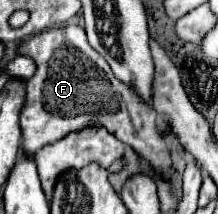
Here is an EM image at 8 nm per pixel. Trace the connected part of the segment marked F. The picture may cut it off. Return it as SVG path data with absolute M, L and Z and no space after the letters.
M79 25L53 27L33 35L17 47L17 55L31 57L37 71L25 81L25 103L19 115L21 149L33 155L47 143L63 139L71 131L101 125L119 141L131 145L153 169L155 175L171 179L171 155L167 141L157 133L155 111L135 91L113 77L107 61L89 45Z

